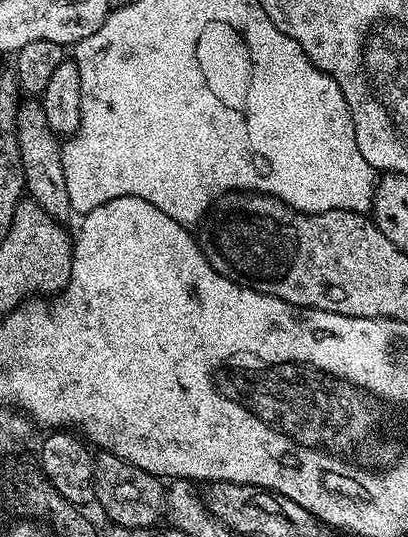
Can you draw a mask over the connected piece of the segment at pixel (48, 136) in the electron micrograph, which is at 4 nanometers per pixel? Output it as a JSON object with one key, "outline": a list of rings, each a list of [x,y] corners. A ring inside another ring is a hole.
{"outline":[[[25,99],[20,102],[17,110],[17,134],[28,196],[39,203],[39,207],[43,207],[47,215],[62,223],[68,222],[68,217],[72,218],[74,212],[67,195],[67,178],[63,175],[63,145],[57,134],[51,131],[51,127],[47,127],[47,115],[43,115],[40,100]]]}

